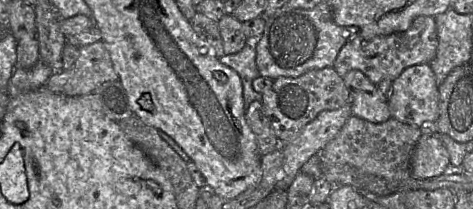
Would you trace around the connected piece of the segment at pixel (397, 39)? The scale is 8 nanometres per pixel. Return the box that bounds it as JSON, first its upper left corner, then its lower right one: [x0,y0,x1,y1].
[333,16,438,85]

